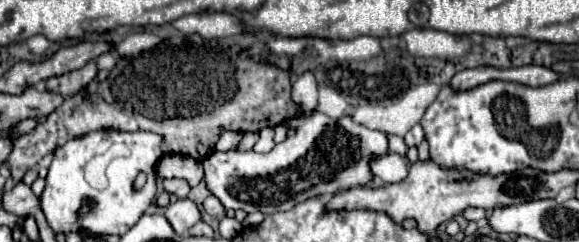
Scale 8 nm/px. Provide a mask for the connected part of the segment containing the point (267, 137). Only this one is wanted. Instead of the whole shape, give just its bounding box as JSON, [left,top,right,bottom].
[254,127,276,153]

